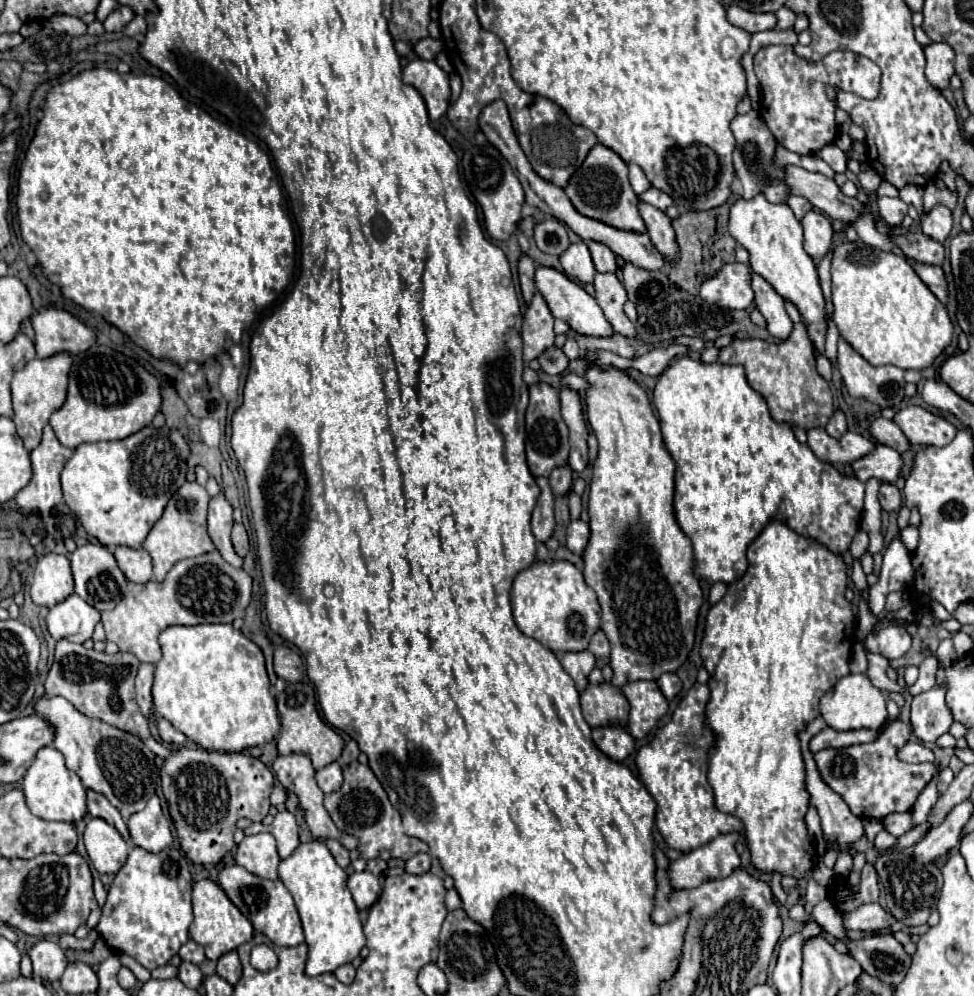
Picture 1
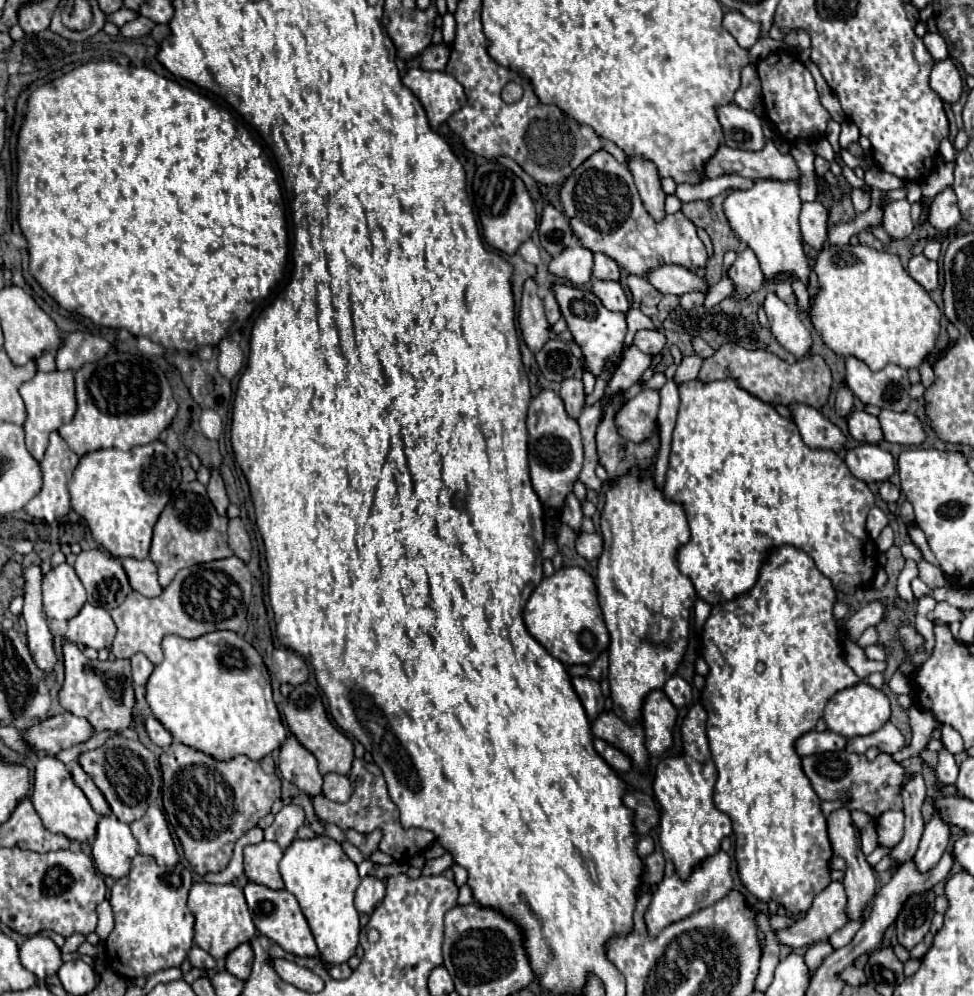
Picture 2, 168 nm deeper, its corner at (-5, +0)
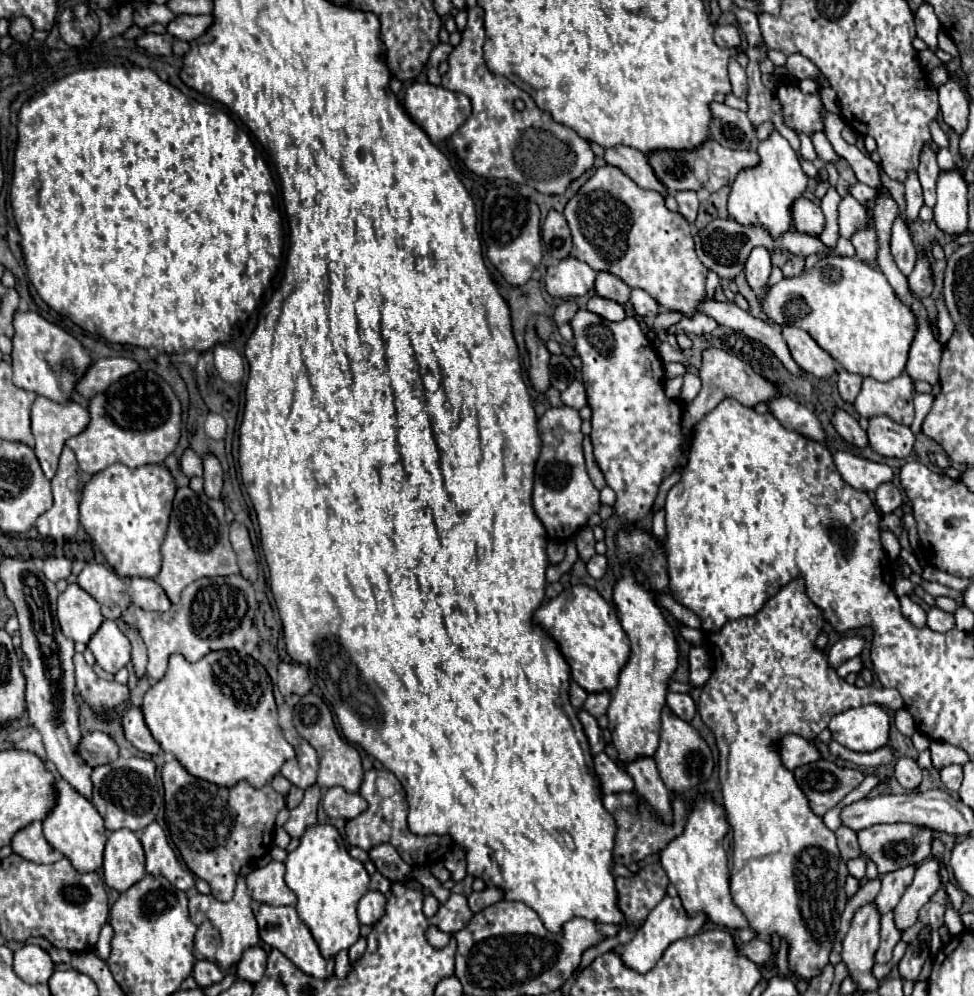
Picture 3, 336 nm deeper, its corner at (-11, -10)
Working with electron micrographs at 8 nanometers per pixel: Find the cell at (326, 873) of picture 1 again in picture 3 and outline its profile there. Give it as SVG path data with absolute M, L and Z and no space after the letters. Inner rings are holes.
M331 825L309 827L301 837L299 847L285 859L285 883L297 895L297 913L311 929L325 959L333 959L339 951L349 949L359 939L361 923L357 919L357 903L367 893L369 885L363 863L353 859L339 839L339 831Z

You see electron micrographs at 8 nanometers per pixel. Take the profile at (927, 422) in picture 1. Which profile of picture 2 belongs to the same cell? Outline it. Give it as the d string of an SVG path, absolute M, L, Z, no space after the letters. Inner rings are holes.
M883 409L879 413L879 423L883 439L899 445L921 445L925 441L925 431L921 421L913 413L895 413Z

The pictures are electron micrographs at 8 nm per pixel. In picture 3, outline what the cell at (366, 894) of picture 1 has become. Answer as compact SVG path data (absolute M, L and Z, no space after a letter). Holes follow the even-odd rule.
M367 891L359 901L359 909L357 909L359 921L363 925L375 925L383 917L385 905L387 905L387 899L381 891Z

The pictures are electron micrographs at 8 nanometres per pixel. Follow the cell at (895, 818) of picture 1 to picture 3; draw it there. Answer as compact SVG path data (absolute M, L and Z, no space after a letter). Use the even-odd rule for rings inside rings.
M891 823L891 825L875 825L869 829L863 829L857 833L859 837L859 845L863 855L871 857L877 863L877 869L881 875L901 869L909 863L919 865L921 861L925 861L931 855L931 837L933 831L927 827L917 827L917 825L909 825L909 823Z

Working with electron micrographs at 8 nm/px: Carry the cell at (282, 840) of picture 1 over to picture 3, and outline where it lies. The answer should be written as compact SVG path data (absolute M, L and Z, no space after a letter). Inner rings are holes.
M317 785L305 791L303 801L291 811L289 821L283 825L291 837L301 837L303 831L307 831L307 827L313 827L317 823L319 799L321 799L321 789Z

